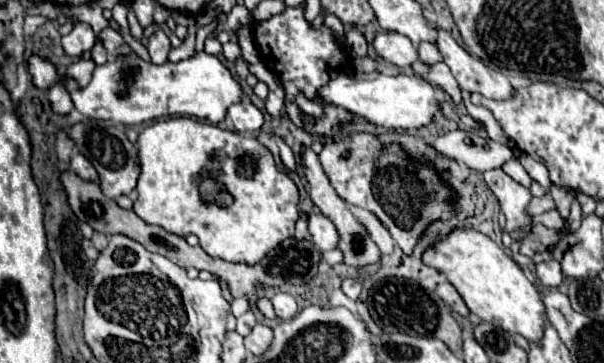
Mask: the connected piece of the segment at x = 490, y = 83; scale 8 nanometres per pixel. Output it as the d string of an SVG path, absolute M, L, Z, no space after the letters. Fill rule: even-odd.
M427 21L427 23L429 23L429 27L433 27L437 31L435 47L443 55L443 61L449 65L453 77L457 79L459 87L465 93L477 91L491 99L511 97L513 87L505 75L489 69L481 59L471 57L469 51L459 47L459 43L435 21Z

